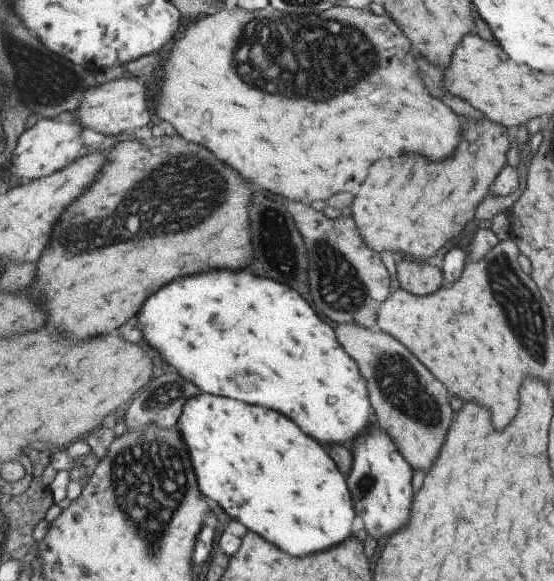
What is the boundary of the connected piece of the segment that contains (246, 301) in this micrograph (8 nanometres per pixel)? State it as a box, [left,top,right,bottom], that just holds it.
[138,270,370,444]

